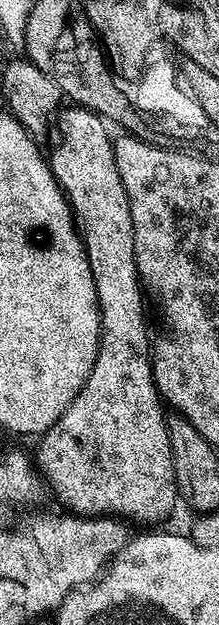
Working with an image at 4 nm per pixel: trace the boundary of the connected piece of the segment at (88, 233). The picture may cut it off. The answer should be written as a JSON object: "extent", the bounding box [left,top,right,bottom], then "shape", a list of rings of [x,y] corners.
{"extent":[36,107,179,522],"shape":[[[79,107],[63,108],[56,117],[56,129],[58,125],[58,142],[54,150],[48,153],[48,166],[54,176],[62,194],[70,205],[70,211],[74,215],[74,226],[78,228],[78,234],[82,240],[84,251],[88,255],[88,263],[92,267],[92,279],[96,283],[96,295],[98,296],[98,314],[102,324],[102,334],[98,340],[98,354],[96,363],[84,383],[84,387],[72,399],[72,403],[60,415],[60,419],[48,432],[41,434],[38,445],[38,457],[36,453],[36,468],[45,484],[54,492],[54,497],[63,505],[63,510],[74,515],[113,515],[127,522],[133,521],[162,521],[174,509],[174,504],[179,504],[178,484],[174,474],[174,460],[170,450],[170,428],[166,425],[167,414],[161,413],[164,402],[158,395],[158,389],[154,385],[154,370],[152,368],[152,337],[146,334],[146,321],[142,315],[143,288],[140,286],[138,268],[134,262],[134,228],[132,227],[132,211],[128,207],[128,197],[124,191],[124,185],[120,183],[120,173],[116,171],[116,159],[114,158],[114,141],[106,128],[107,122],[90,109]]]}

